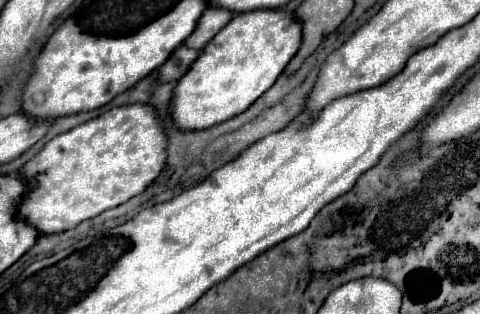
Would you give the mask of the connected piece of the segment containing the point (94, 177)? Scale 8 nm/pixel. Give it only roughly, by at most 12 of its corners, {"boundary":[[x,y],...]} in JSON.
{"boundary":[[110,108],[18,170],[42,236],[140,194],[166,162],[154,108]]}

